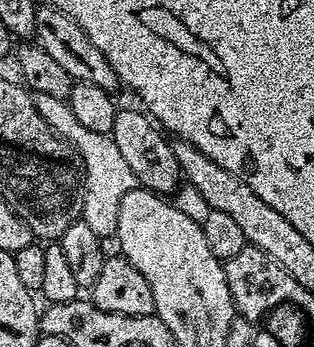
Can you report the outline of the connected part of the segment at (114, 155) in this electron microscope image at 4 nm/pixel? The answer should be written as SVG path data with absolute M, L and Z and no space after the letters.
M35 94L38 115L50 123L55 133L61 134L64 140L69 141L77 149L84 160L84 212L82 219L90 231L94 231L101 239L108 239L116 232L118 223L118 207L122 207L122 195L126 191L137 188L134 171L122 159L118 147L114 147L111 136L107 133L90 131L78 123L74 111L70 111L67 101L54 99L54 95Z

